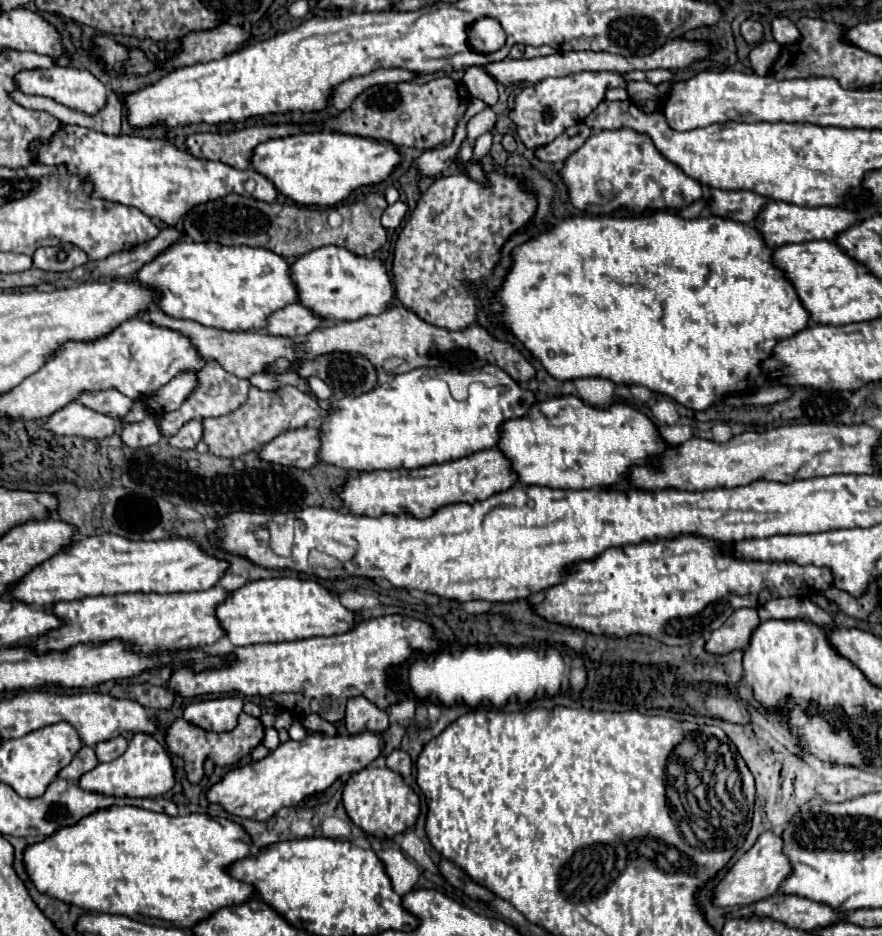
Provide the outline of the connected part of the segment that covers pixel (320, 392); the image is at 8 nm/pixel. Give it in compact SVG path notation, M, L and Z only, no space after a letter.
M312 376L312 378L308 380L308 384L310 384L312 392L314 392L318 398L330 398L330 396L332 396L332 390L330 390L330 388L328 388L328 384L326 384L326 382L322 382L320 378Z

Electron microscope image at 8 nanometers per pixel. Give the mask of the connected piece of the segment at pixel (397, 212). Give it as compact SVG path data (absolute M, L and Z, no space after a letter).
M402 200L390 204L390 206L384 210L384 214L382 214L382 220L380 220L382 226L384 226L384 228L398 228L398 226L402 224L404 216L406 216L406 210L408 210L408 206L406 206Z

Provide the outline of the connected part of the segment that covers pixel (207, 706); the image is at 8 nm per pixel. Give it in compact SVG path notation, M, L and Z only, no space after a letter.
M228 696L228 698L192 702L184 710L184 718L190 724L196 724L204 730L230 732L230 728L234 728L234 724L238 722L240 712L242 712L242 698Z

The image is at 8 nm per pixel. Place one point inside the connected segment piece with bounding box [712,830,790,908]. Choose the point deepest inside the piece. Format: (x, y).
(756, 875)

